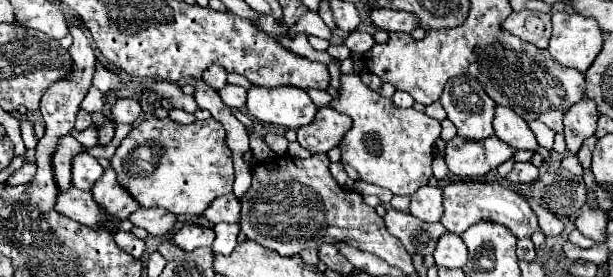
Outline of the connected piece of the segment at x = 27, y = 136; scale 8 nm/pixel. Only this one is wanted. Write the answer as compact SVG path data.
M21 120L21 138L25 142L25 148L35 148L37 138L33 134L33 124L29 120Z

